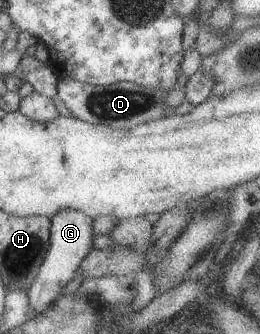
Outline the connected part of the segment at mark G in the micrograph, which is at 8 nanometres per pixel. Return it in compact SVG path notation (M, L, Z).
M64 209L50 217L49 247L38 267L38 274L27 291L28 307L34 314L51 307L68 283L77 279L79 264L93 247L92 219L77 210Z

